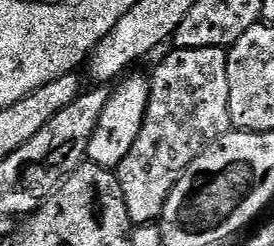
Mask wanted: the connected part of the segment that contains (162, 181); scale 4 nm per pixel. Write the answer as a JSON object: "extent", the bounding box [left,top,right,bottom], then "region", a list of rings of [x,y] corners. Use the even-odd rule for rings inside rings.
{"extent":[117,47,233,226],"region":[[[205,47],[204,49],[177,49],[172,48],[171,54],[160,63],[155,69],[155,74],[150,74],[151,94],[149,95],[149,103],[145,111],[145,119],[141,123],[141,135],[137,135],[137,143],[133,143],[129,155],[125,155],[125,159],[121,159],[117,170],[119,186],[121,187],[121,195],[125,199],[125,207],[129,211],[129,219],[132,226],[153,225],[158,222],[163,215],[163,208],[169,199],[169,195],[173,191],[173,187],[177,187],[177,183],[181,179],[181,175],[185,175],[185,171],[190,165],[201,156],[209,146],[217,143],[217,139],[221,139],[225,134],[232,132],[233,126],[229,119],[229,71],[227,70],[226,48],[218,49],[217,47]]]}

